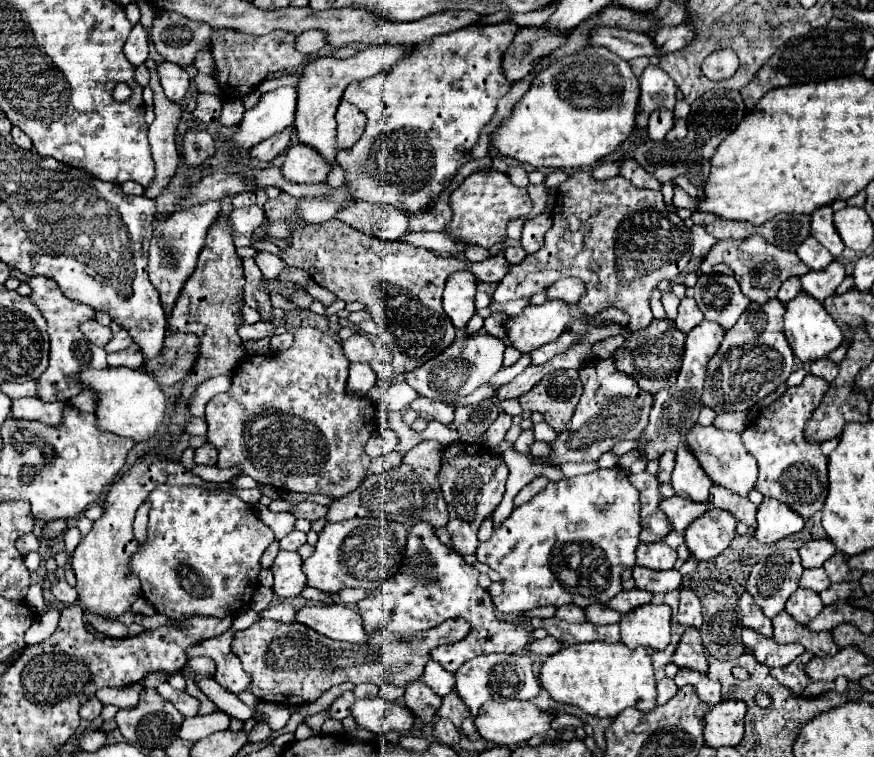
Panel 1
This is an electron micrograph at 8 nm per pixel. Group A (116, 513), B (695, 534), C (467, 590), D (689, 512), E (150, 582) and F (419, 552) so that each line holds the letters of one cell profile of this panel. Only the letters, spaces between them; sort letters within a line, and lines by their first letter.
A
B
C F
D
E

